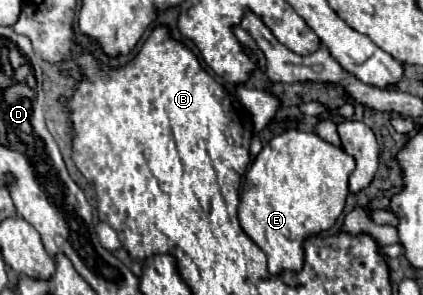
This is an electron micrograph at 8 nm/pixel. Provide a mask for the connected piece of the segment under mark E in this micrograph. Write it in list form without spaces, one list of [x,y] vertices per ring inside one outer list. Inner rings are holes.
[[[288,128],[274,136],[254,158],[246,172],[238,218],[244,232],[268,256],[268,272],[302,270],[302,244],[308,236],[328,230],[342,214],[348,196],[348,176],[354,170],[354,158],[342,146],[322,140],[314,132]]]

